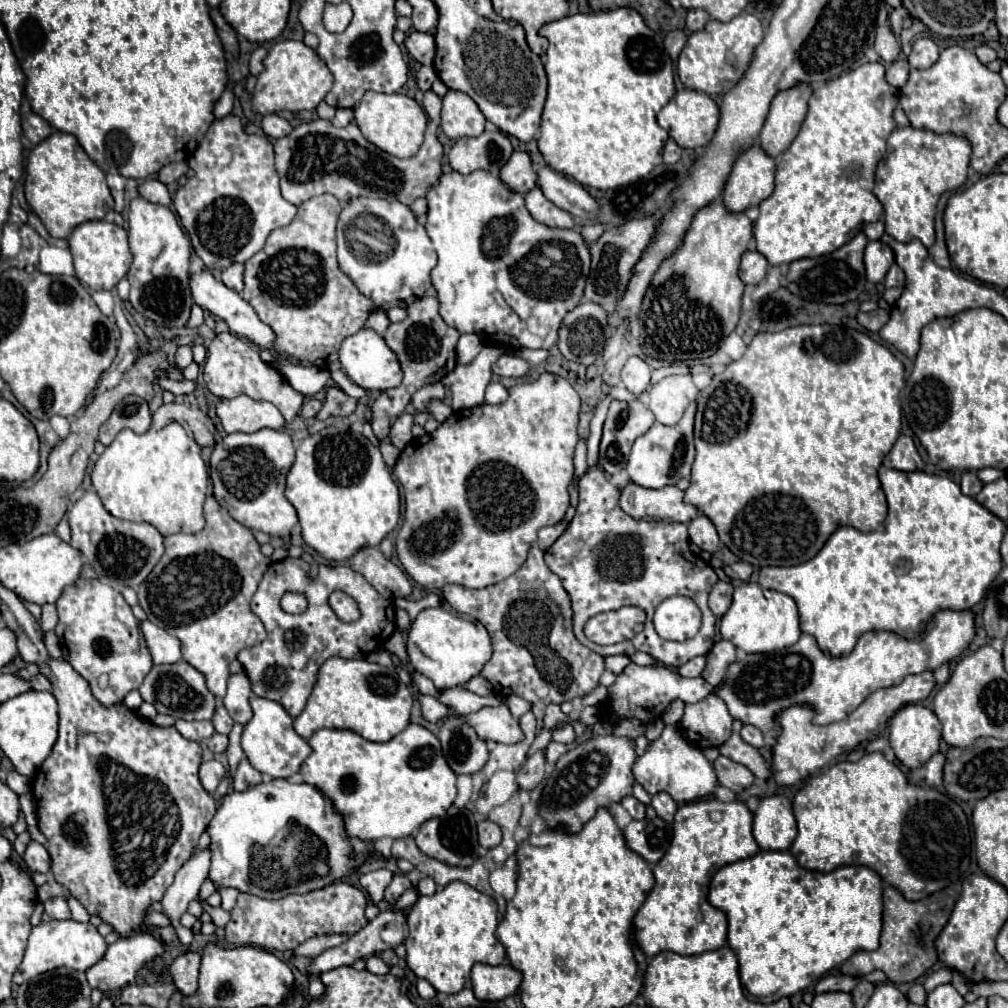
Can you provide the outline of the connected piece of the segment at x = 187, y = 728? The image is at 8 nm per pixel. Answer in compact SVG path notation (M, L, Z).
M176 720L174 726L184 738L190 738L194 742L204 742L214 734L214 726L210 720Z

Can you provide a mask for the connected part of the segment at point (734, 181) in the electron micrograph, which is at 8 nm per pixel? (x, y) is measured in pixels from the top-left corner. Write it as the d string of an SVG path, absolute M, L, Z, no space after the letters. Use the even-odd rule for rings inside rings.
M754 144L750 150L742 152L732 168L732 174L728 178L728 184L722 194L722 204L728 212L746 212L750 206L758 206L762 200L766 200L774 190L774 160L766 156L766 152Z

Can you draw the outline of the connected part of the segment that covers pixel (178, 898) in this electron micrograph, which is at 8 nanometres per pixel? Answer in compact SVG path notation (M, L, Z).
M206 848L198 854L194 854L176 872L172 886L164 892L164 898L160 902L162 914L170 920L180 942L187 946L193 941L194 934L180 924L180 916L188 910L188 904L198 898L198 890L208 876L208 868L210 868L210 850Z

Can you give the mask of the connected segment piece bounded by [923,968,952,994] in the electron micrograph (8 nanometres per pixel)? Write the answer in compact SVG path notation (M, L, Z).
M942 968L927 975L925 981L923 982L923 987L928 994L937 986L950 983L951 979L951 970L948 968Z

